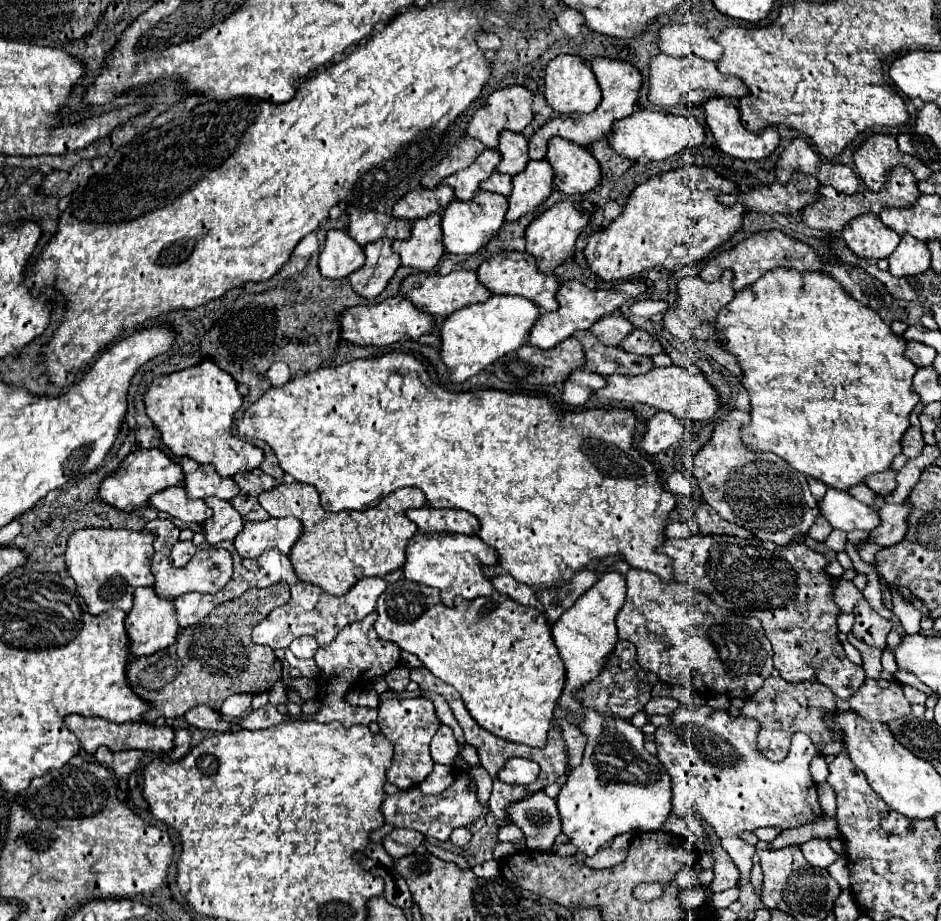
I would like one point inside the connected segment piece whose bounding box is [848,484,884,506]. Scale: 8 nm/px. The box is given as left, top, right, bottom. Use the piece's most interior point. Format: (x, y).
(861, 492)

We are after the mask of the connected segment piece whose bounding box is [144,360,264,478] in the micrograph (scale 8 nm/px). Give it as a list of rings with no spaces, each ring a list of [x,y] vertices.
[[[212,360],[168,376],[156,376],[144,392],[144,406],[162,442],[174,456],[188,456],[198,464],[212,464],[220,476],[230,478],[238,472],[250,472],[264,458],[260,448],[232,434],[234,412],[242,406],[242,396],[236,390],[236,380]]]

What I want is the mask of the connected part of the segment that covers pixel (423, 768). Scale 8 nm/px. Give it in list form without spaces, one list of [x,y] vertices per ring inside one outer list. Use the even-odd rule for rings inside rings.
[[[422,696],[418,698],[390,698],[378,706],[378,726],[380,732],[392,742],[394,758],[392,766],[386,770],[388,782],[406,790],[420,784],[434,768],[434,760],[430,756],[430,740],[436,734],[440,720],[436,718],[434,704]]]

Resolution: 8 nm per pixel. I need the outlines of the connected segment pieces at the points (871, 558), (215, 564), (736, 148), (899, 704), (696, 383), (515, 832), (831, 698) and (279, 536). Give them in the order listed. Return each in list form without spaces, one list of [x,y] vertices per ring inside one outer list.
[[[865,544],[856,546],[857,552],[860,555],[861,559],[875,567],[875,554],[876,552],[882,550],[883,548],[881,546],[878,546],[876,544]]]
[[[150,520],[146,524],[146,530],[156,536],[154,538],[154,556],[152,556],[152,566],[150,568],[152,568],[152,574],[156,578],[154,592],[160,598],[176,600],[178,596],[182,596],[186,592],[218,592],[230,580],[230,576],[232,576],[232,556],[230,556],[228,550],[218,548],[218,546],[212,546],[212,548],[206,548],[206,550],[198,550],[188,566],[174,568],[168,562],[168,554],[170,554],[170,548],[178,542],[180,530],[170,520]]]
[[[714,96],[712,100],[704,100],[702,104],[704,112],[706,112],[706,124],[710,128],[710,132],[714,134],[714,140],[716,140],[716,146],[728,154],[728,156],[734,156],[734,158],[740,158],[740,160],[762,160],[766,156],[770,156],[774,152],[774,148],[778,146],[780,142],[780,136],[778,136],[778,130],[774,126],[766,126],[762,132],[750,132],[746,130],[742,124],[740,124],[740,112],[736,110],[734,102],[728,100],[728,98],[718,98]]]
[[[866,678],[848,700],[848,708],[864,720],[876,722],[890,722],[910,714],[910,704],[902,694],[902,684],[894,678]]]
[[[668,366],[668,368],[652,368],[646,374],[628,376],[628,374],[610,374],[606,376],[606,386],[596,390],[594,396],[602,396],[608,400],[618,402],[640,402],[648,404],[656,410],[664,410],[674,414],[680,420],[708,420],[718,410],[718,394],[716,390],[706,382],[702,372],[690,372],[680,366]]]
[[[514,824],[502,826],[500,832],[498,832],[498,840],[500,840],[500,842],[512,842],[512,844],[516,844],[518,850],[524,850],[524,848],[526,848],[526,844],[524,844],[524,834],[522,834],[520,828],[514,826]]]
[[[768,678],[760,692],[748,696],[742,714],[744,716],[754,716],[760,720],[762,728],[758,734],[758,748],[760,752],[772,760],[772,762],[780,762],[788,756],[788,748],[790,748],[790,738],[794,732],[804,732],[812,738],[812,742],[816,744],[818,752],[822,756],[828,754],[838,754],[844,750],[844,744],[840,744],[840,740],[836,740],[836,736],[832,736],[828,732],[828,724],[824,724],[824,714],[828,712],[836,712],[838,704],[836,704],[836,696],[824,688],[824,684],[816,684],[816,682],[798,682],[798,684],[788,684],[782,678]]]
[[[292,516],[268,518],[266,522],[244,522],[242,532],[234,538],[234,546],[242,558],[256,558],[268,548],[278,548],[282,554],[288,554],[300,534],[302,524]]]

